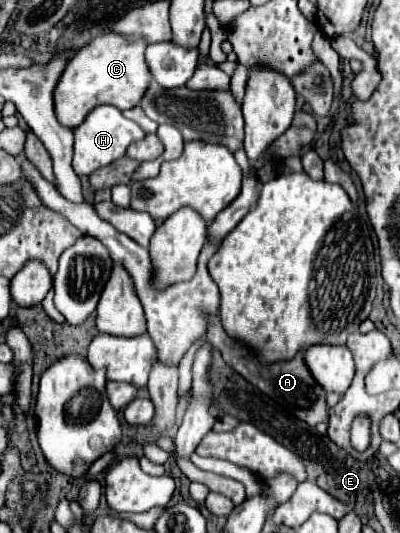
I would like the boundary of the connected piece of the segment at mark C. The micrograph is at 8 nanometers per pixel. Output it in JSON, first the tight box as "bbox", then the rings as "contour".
{"bbox":[55,32,153,128],"contour":[[[107,32],[83,46],[69,60],[55,88],[57,120],[67,128],[75,128],[99,104],[113,104],[119,110],[135,108],[153,80],[153,74],[145,62],[147,44],[149,42],[143,36],[131,38],[117,32]]]}

